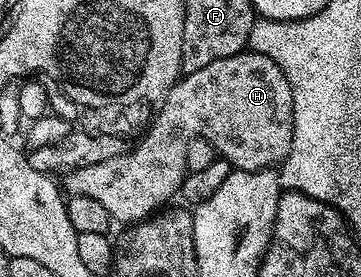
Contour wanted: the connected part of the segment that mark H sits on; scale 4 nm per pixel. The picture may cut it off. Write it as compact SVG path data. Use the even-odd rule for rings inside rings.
M253 51L228 55L228 59L216 59L216 63L200 67L200 71L185 74L171 87L164 103L158 106L154 120L142 134L141 141L112 159L98 160L91 165L81 165L78 169L69 170L64 177L64 189L69 196L86 195L96 199L115 222L139 223L161 210L165 206L162 204L179 192L187 175L188 143L193 137L203 137L212 142L215 150L234 169L243 169L245 172L274 169L281 166L292 147L293 118L292 87L275 61L268 59L268 55Z

